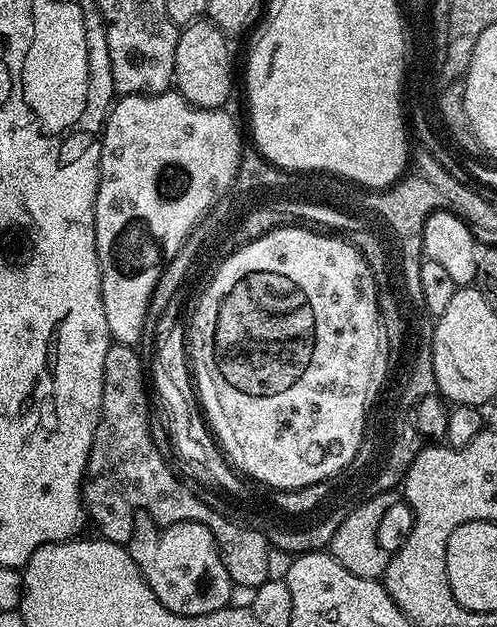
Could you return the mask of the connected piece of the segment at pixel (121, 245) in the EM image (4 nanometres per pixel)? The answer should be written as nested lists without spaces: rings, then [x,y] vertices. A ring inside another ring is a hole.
[[[171,88],[162,94],[123,94],[110,107],[102,128],[102,151],[100,152],[100,172],[98,173],[98,191],[94,205],[94,227],[96,228],[96,252],[102,273],[102,299],[104,300],[104,316],[108,320],[110,336],[114,342],[125,346],[137,347],[143,341],[142,329],[148,312],[148,304],[152,300],[153,290],[165,271],[166,266],[176,256],[179,248],[193,232],[194,227],[202,221],[211,207],[232,185],[237,176],[238,162],[242,158],[244,143],[238,135],[238,126],[225,109],[205,110],[194,106],[177,89]]]

